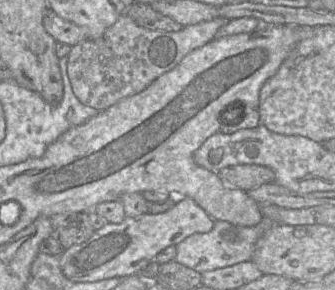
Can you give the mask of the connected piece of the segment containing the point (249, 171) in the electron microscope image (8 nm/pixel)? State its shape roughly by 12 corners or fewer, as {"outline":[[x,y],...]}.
{"outline":[[235,165],[218,172],[229,186],[250,191],[274,183],[266,166]]}

